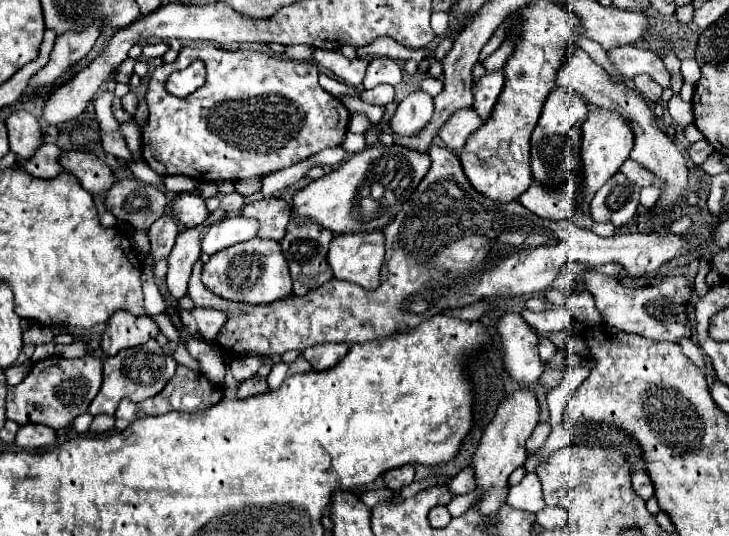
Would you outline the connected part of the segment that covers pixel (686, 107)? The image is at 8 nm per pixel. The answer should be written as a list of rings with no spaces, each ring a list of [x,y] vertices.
[[[674,94],[668,102],[668,112],[672,116],[672,120],[680,126],[688,126],[694,122],[694,114],[692,114],[692,104],[684,102],[678,98],[678,94]]]

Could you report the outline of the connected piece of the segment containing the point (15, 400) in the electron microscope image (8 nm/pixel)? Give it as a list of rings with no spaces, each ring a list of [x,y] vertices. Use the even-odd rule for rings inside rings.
[[[50,356],[34,362],[30,374],[8,392],[8,418],[16,424],[44,424],[54,430],[66,428],[76,416],[84,414],[98,394],[102,384],[102,360],[82,358],[66,360],[62,356]]]

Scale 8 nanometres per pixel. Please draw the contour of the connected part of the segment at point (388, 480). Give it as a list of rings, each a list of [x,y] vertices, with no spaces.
[[[414,466],[392,468],[392,470],[388,470],[382,478],[384,478],[384,484],[386,484],[390,490],[398,492],[398,490],[402,490],[404,486],[408,486],[408,484],[414,482]]]

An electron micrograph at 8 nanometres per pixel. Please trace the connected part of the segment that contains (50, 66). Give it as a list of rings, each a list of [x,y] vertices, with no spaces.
[[[100,18],[96,22],[92,22],[86,30],[68,30],[64,34],[56,36],[56,44],[54,50],[50,54],[50,62],[30,80],[28,90],[20,96],[22,102],[28,100],[28,94],[34,92],[40,86],[48,86],[52,84],[58,76],[64,74],[64,70],[72,64],[78,64],[94,46],[96,38],[100,36],[104,22],[100,22]]]

